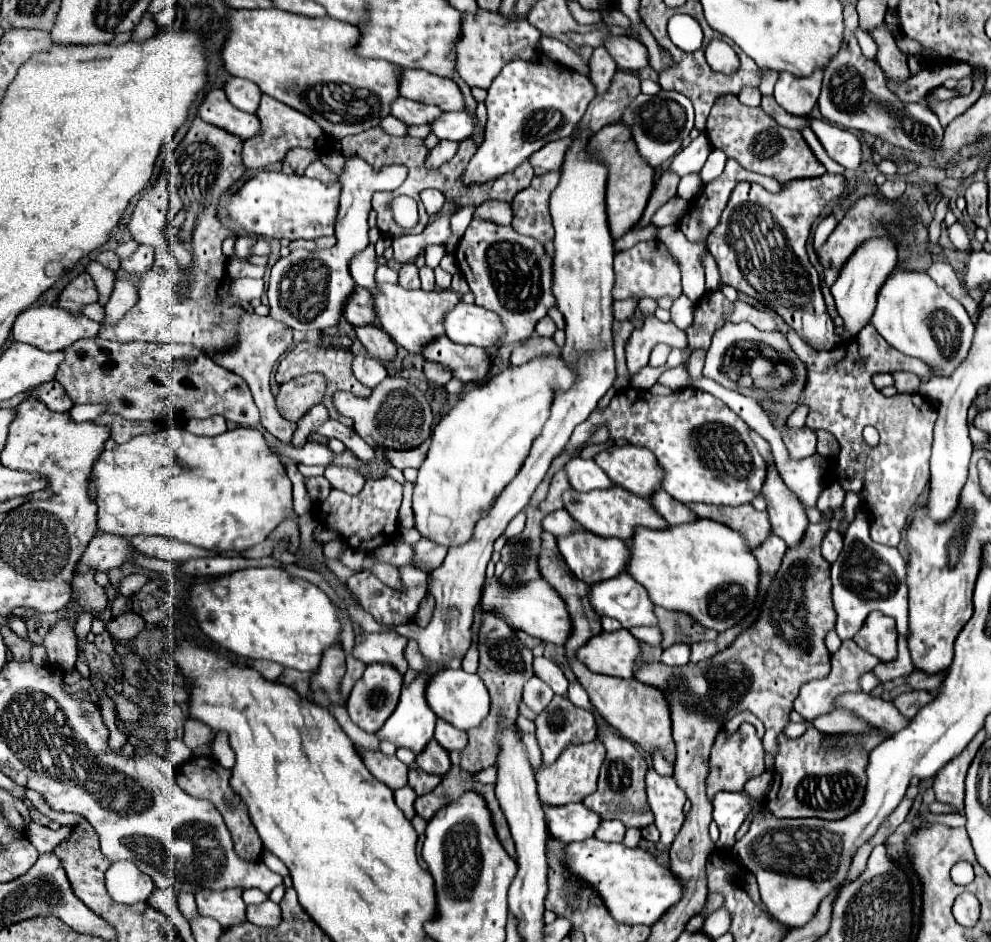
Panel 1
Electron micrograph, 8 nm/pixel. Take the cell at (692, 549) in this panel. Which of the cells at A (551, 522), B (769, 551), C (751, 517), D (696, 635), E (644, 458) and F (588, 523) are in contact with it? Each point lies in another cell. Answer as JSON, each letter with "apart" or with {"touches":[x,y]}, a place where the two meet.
{"A":"apart","B":{"touches":[757,563]},"C":{"touches":[729,527]},"D":{"touches":[690,616]},"E":"apart","F":{"touches":[644,526]}}

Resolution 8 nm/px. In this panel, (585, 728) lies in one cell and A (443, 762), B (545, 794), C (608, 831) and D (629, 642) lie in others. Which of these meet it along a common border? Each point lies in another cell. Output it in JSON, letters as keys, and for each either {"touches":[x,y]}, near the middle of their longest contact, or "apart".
{"A":"apart","B":{"touches":[567,746]},"C":"apart","D":"apart"}

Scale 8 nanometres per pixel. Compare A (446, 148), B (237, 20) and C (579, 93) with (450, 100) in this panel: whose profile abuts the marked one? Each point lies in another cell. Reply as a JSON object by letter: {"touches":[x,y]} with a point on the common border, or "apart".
{"A":"apart","B":{"touches":[398,82]},"C":"apart"}

